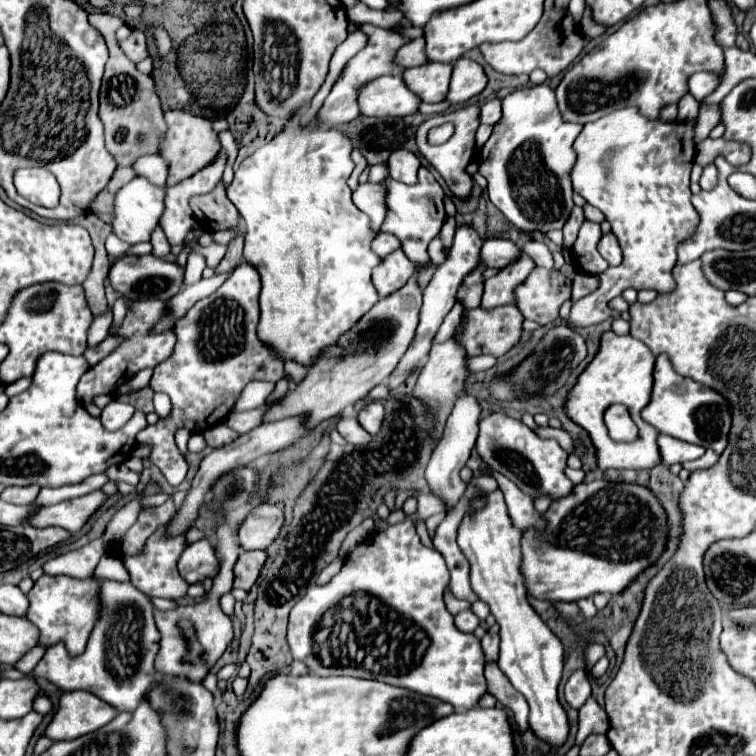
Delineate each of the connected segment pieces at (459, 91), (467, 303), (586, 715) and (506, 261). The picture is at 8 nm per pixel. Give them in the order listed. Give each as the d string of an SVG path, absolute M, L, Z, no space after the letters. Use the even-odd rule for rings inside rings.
M459 58L453 64L453 74L451 74L447 100L451 104L467 102L469 98L483 92L485 86L487 86L487 76L485 76L483 68L475 60Z
M479 262L461 282L459 290L457 290L457 302L463 304L463 316L469 308L479 308L481 304L481 294L483 294L483 272L485 272L485 264Z
M591 696L591 698L585 702L585 706L579 710L579 732L577 732L577 736L575 736L575 744L581 746L591 732L605 734L605 732L607 732L607 726L609 726L609 720L607 720L605 710L603 710L603 708L597 704L597 700Z
M487 238L481 248L481 260L487 262L489 268L503 268L515 262L521 256L521 248L503 238Z

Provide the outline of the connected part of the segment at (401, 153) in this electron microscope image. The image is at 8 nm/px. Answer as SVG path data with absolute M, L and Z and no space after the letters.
M395 150L395 154L389 158L389 168L391 168L391 178L405 182L405 184L415 184L417 182L417 170L421 166L419 158L409 152L409 150Z

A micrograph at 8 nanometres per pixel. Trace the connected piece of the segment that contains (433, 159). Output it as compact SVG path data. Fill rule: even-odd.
M467 106L467 108L461 108L461 110L455 110L455 112L445 112L445 114L439 114L439 116L433 116L429 118L427 122L423 122L417 130L417 146L419 146L419 152L437 168L437 172L445 178L449 190L459 196L459 198L467 198L469 192L471 192L471 176L465 172L467 164L473 160L473 146L475 146L475 130L479 126L479 106ZM451 122L455 126L455 132L453 136L445 142L445 144L439 144L439 146L431 146L427 142L427 132L439 124L447 124Z

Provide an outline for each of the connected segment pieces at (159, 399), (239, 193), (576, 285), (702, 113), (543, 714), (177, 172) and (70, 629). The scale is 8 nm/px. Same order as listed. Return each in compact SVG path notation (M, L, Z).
M155 394L153 404L155 404L155 412L159 418L165 418L171 414L171 400L167 398L167 394Z
M293 114L285 128L265 146L261 146L255 154L251 154L249 158L245 158L241 162L241 166L237 168L235 176L233 176L233 182L227 186L227 196L229 200L237 206L241 218L245 220L245 250L243 250L243 260L245 262L251 262L253 266L257 266L259 274L261 274L261 320L259 320L259 326L257 326L257 334L261 338L261 342L265 342L267 346L273 348L275 356L281 358L283 362L287 360L293 360L297 364L303 364L303 366L311 366L315 362L315 358L319 358L319 354L333 346L339 336L343 336L345 332L349 332L379 300L377 296L377 290L371 282L371 272L375 266L381 264L381 256L377 256L373 250L371 250L371 242L375 240L375 236L379 234L377 230L371 228L371 220L365 212L361 212L353 200L351 200L351 188L347 186L347 178L351 176L353 172L353 160L351 160L351 150L353 150L353 144L351 140L347 138L347 134L331 128L331 126L325 126L319 122L319 118L315 116L307 126L301 126L299 124L299 114Z
M578 273L572 281L572 304L596 291L598 286L598 279L595 275Z
M700 102L694 133L695 143L698 144L707 138L709 132L711 132L711 128L713 128L715 124L719 124L719 106L717 106L717 104L707 105Z
M501 490L487 492L485 508L463 520L457 542L471 564L473 592L479 600L489 604L491 614L501 626L499 668L507 674L513 688L527 698L531 708L529 726L541 740L547 740L553 746L563 744L569 734L567 714L557 698L557 686L563 670L563 644L527 600L525 576L521 572L521 536L511 526Z
M181 110L165 112L165 118L167 118L169 130L167 130L167 138L163 142L163 150L159 154L169 162L167 186L175 186L177 182L191 178L195 172L209 166L219 156L221 142L219 142L217 132L211 128L211 122L205 118L199 118L189 112L181 112Z
M41 576L31 592L27 594L29 598L29 610L27 610L27 620L31 620L41 636L39 642L45 646L51 646L59 640L65 642L67 650L71 656L81 654L85 650L87 638L91 634L91 626L95 624L97 618L97 580L87 578L87 580L75 580L69 576Z

